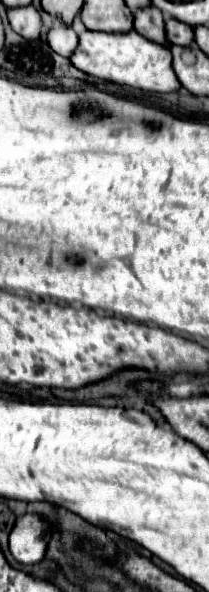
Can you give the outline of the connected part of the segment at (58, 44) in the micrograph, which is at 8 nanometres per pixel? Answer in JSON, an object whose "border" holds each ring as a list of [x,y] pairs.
{"border":[[[56,22],[54,28],[48,32],[48,44],[60,56],[70,58],[72,52],[76,50],[76,46],[78,46],[78,36],[76,36],[76,32],[72,28],[64,26],[64,22]]]}

